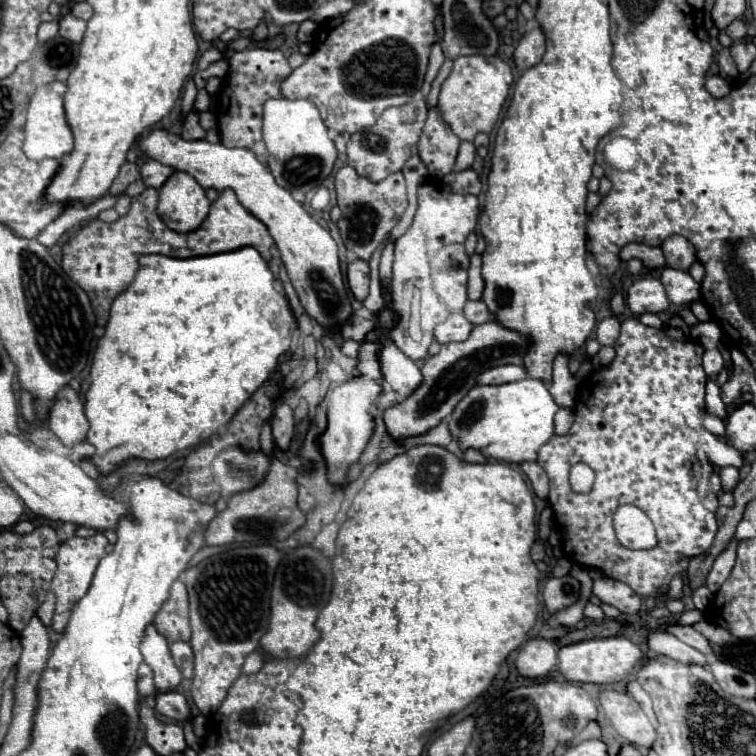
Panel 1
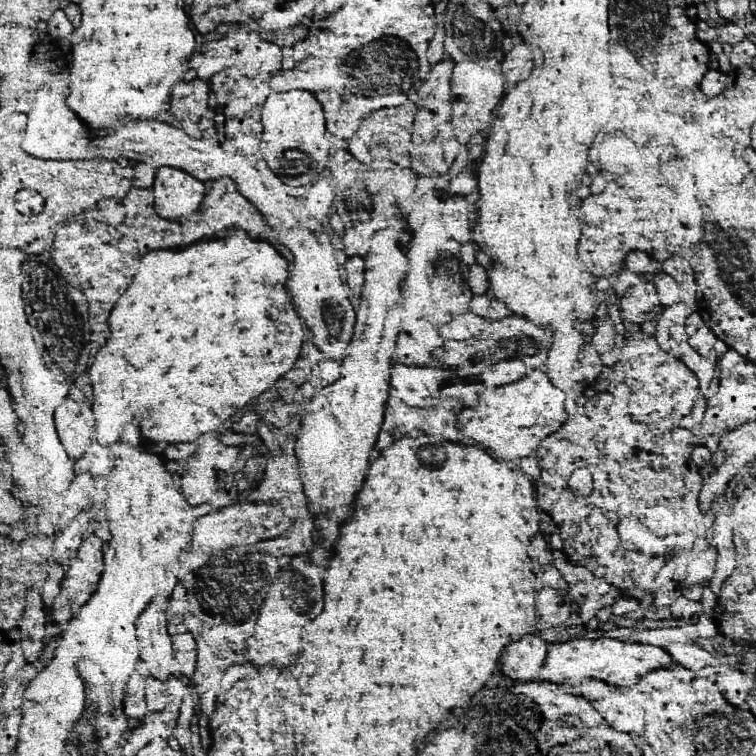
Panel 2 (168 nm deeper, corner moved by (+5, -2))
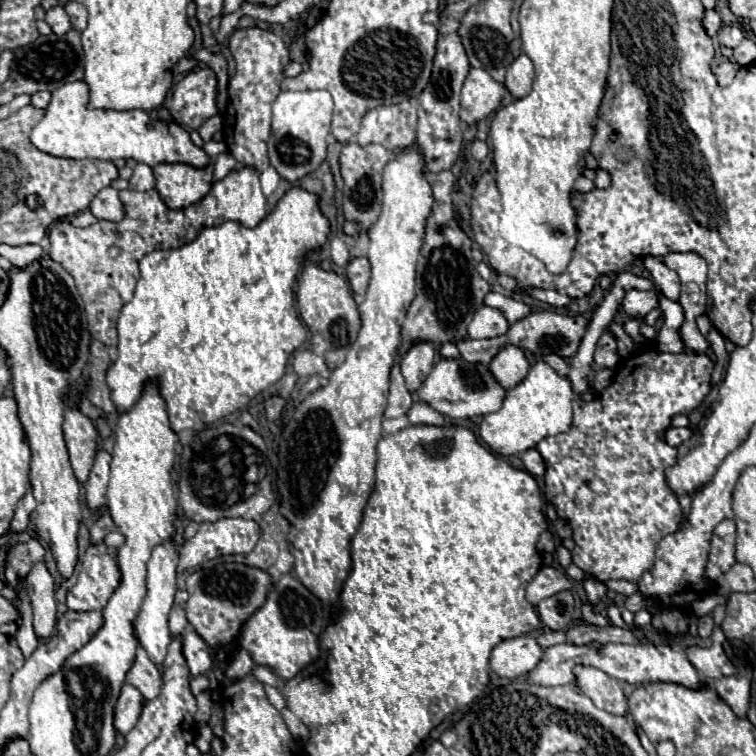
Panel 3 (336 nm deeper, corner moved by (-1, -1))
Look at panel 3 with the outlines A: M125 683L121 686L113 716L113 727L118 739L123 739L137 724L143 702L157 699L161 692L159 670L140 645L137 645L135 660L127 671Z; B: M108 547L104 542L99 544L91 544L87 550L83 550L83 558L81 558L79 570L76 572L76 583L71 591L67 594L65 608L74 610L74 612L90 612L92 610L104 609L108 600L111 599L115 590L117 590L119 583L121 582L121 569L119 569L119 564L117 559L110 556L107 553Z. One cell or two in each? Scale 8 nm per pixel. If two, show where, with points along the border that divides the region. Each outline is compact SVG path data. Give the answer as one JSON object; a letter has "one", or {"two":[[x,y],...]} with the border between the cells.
{"A":{"two":[[126,684],[132,685],[145,699]]},"B":"one"}

